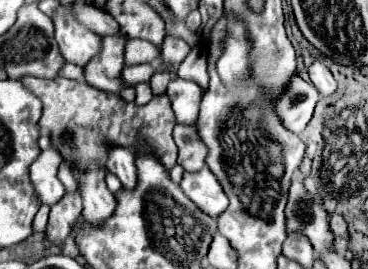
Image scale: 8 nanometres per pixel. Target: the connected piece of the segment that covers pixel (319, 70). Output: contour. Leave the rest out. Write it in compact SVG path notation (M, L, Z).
M314 61L308 67L308 75L310 75L310 81L314 83L314 87L318 89L318 93L322 97L330 97L336 91L336 81L334 81L330 69L322 61Z

